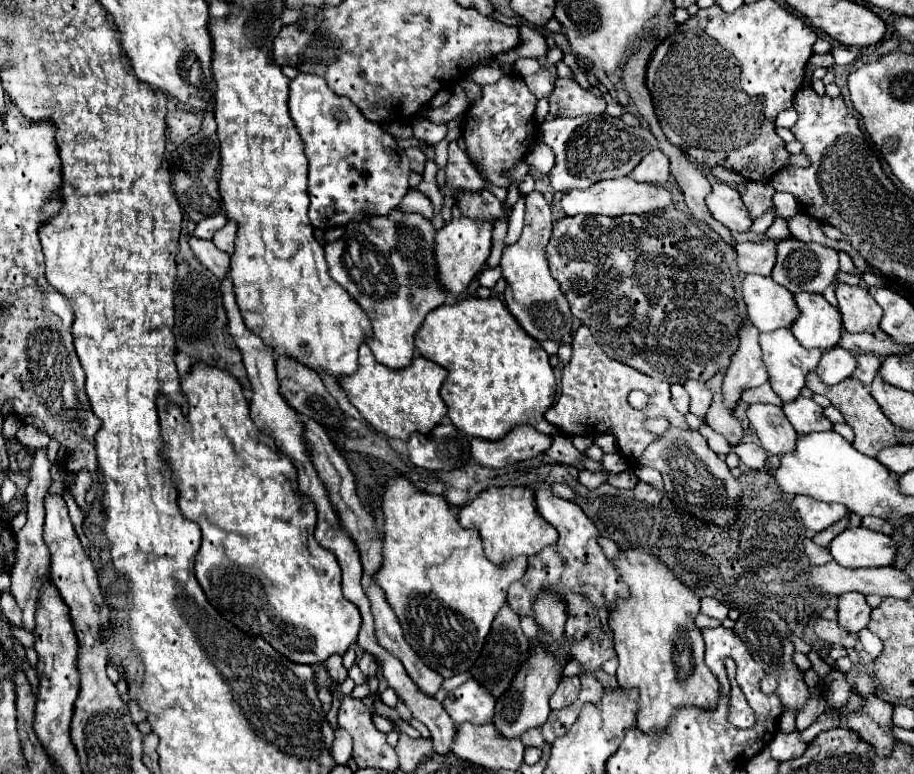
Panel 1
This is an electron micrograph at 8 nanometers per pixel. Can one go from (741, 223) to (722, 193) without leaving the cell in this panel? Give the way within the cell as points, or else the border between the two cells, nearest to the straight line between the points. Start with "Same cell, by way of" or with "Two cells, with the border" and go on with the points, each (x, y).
Same cell, by way of (728, 208)

